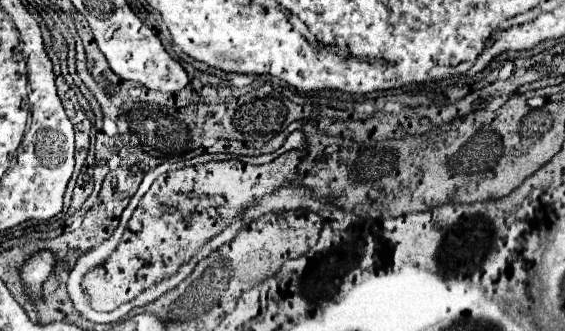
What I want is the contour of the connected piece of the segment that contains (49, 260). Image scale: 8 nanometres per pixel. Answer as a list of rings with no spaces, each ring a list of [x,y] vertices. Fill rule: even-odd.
[[[40,251],[36,253],[32,259],[28,259],[24,265],[22,265],[22,271],[20,271],[20,277],[24,281],[24,287],[28,291],[28,295],[32,299],[40,297],[42,295],[42,283],[48,279],[48,275],[52,273],[52,267],[56,263],[56,257],[54,253],[50,251]]]

